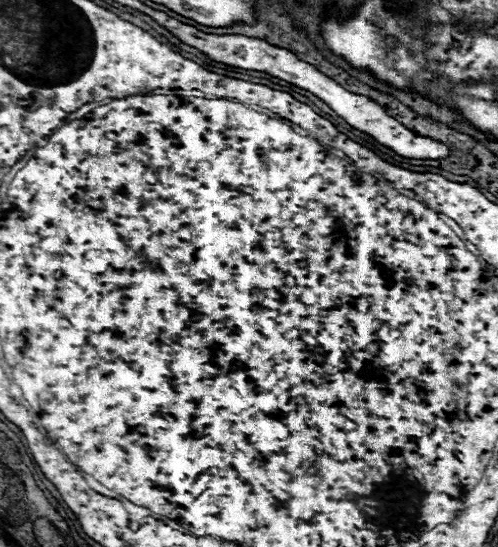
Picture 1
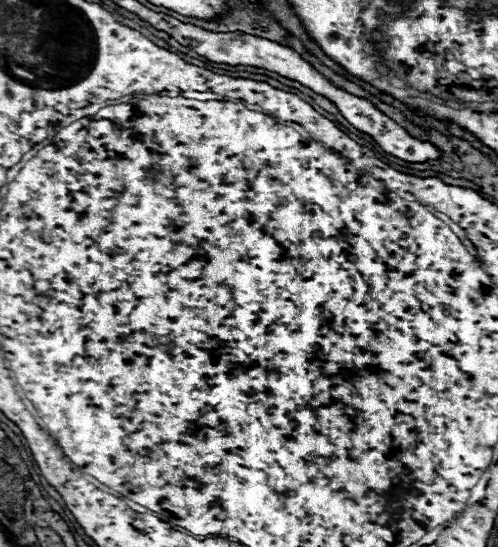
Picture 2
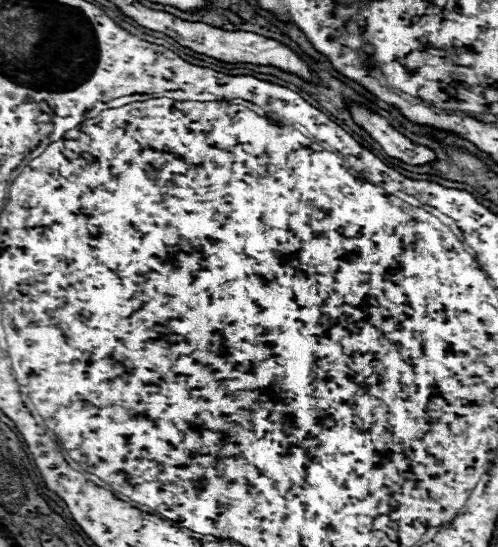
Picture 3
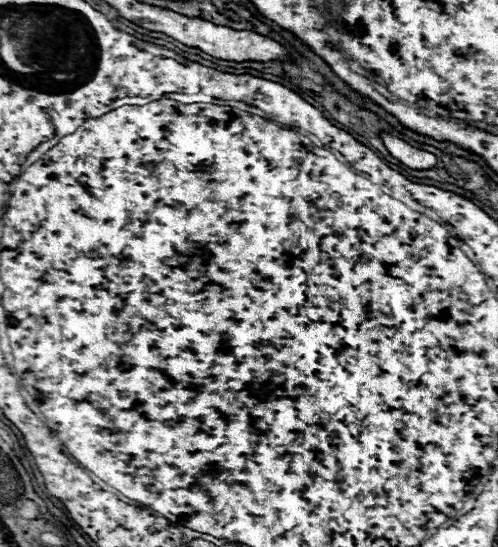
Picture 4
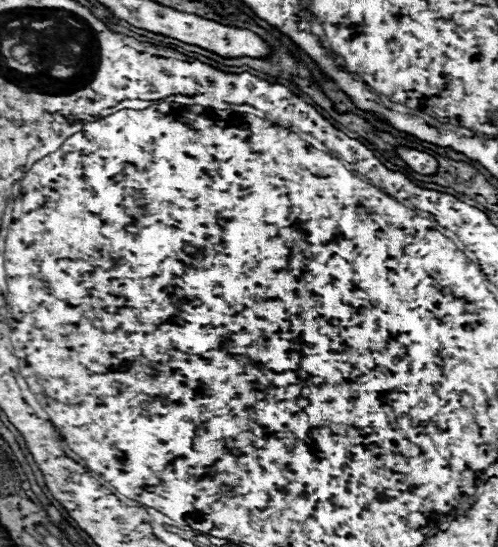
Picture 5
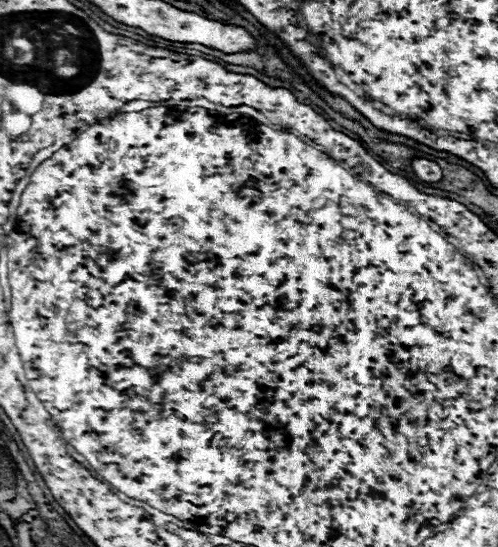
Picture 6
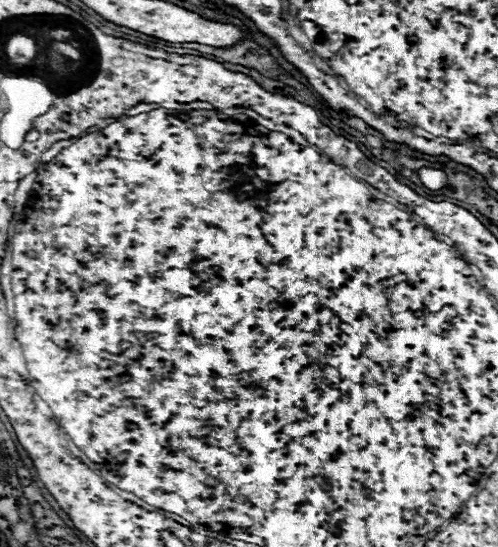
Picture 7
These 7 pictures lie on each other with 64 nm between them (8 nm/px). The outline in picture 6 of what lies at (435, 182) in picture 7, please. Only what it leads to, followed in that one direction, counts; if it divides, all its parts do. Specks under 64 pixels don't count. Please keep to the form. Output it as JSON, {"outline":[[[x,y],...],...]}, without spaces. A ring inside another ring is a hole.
{"outline":[[[414,158],[412,160],[412,168],[416,174],[420,174],[420,178],[424,182],[438,182],[442,180],[442,170],[436,162],[428,160],[428,158]]]}

